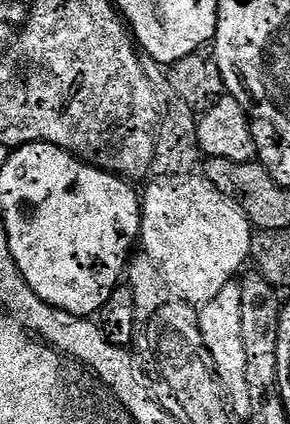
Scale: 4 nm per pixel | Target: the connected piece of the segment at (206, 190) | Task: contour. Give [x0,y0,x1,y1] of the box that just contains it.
[138,175,254,307]

